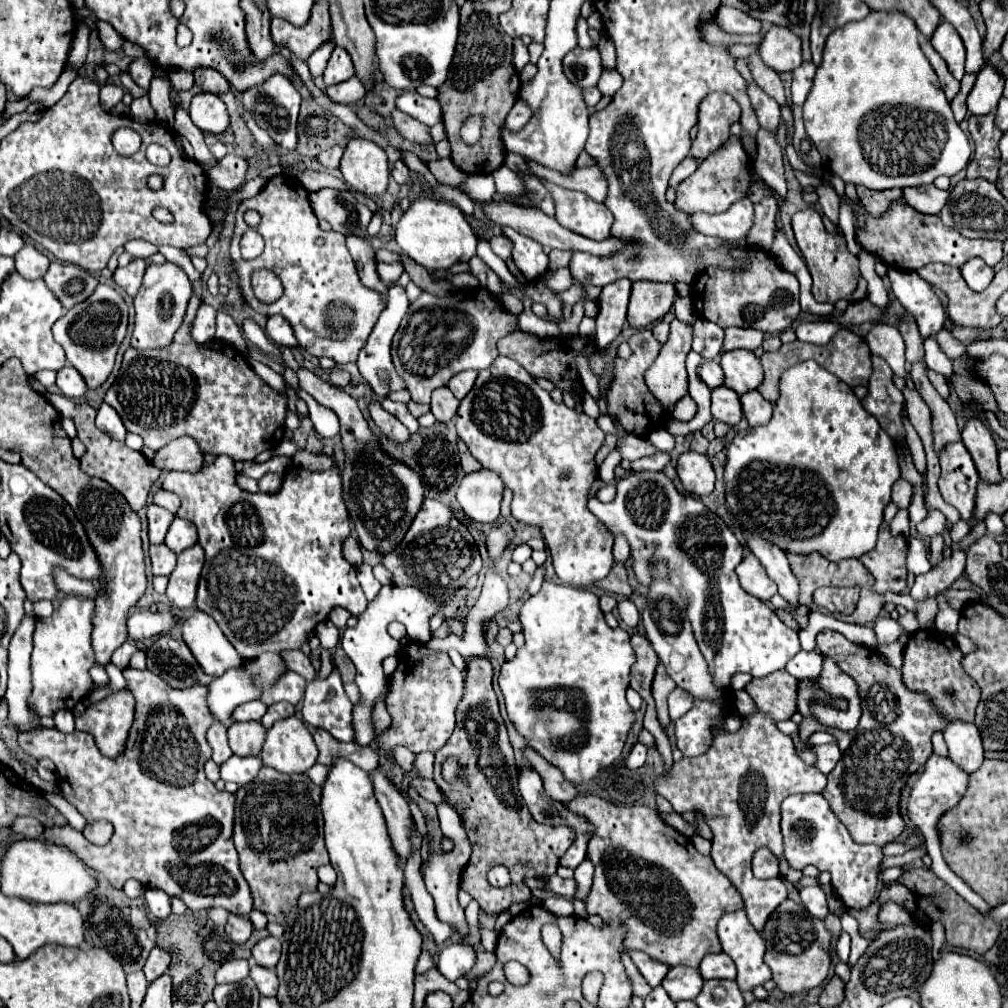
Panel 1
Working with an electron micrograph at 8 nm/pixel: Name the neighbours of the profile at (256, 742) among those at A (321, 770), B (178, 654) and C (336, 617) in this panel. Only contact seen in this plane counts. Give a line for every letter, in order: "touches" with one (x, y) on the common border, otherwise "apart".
A: apart
B: apart
C: apart

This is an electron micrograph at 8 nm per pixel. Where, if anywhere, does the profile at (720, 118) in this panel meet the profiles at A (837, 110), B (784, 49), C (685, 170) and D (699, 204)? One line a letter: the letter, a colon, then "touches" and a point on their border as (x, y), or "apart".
A: apart
B: apart
C: touches (695, 158)
D: touches (717, 149)

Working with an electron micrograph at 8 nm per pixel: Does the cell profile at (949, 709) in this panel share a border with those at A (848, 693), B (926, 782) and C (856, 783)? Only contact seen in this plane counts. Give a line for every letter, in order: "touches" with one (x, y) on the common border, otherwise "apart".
A: apart
B: apart
C: touches (926, 693)

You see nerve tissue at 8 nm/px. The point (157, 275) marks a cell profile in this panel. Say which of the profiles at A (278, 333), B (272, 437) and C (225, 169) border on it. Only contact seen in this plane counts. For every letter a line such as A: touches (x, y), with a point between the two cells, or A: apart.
A: apart
B: touches (174, 334)
C: apart

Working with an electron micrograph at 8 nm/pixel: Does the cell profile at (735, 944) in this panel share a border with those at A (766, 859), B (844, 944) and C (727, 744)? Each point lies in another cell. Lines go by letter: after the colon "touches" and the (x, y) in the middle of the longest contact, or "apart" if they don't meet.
A: apart
B: apart
C: touches (750, 922)

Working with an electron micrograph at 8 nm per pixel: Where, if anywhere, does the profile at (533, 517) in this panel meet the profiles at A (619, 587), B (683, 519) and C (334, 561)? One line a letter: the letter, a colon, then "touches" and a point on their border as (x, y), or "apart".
A: touches (607, 575)
B: touches (599, 520)
C: apart

